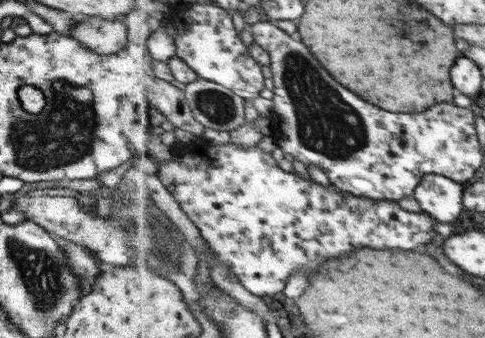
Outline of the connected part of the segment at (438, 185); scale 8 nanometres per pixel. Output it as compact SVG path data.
M435 173L424 176L414 193L423 212L449 224L459 219L459 215L465 211L464 196L463 184Z

